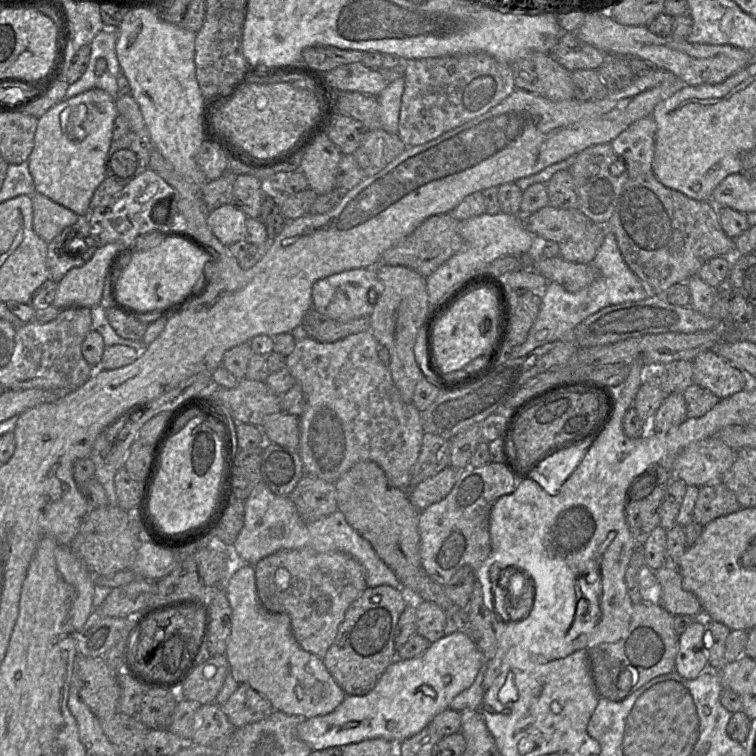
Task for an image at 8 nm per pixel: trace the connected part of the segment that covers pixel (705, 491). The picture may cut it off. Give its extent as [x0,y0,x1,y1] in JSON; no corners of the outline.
[693,482,741,526]

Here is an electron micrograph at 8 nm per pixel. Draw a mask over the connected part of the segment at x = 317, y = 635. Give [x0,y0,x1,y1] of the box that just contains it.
[254,549,367,658]

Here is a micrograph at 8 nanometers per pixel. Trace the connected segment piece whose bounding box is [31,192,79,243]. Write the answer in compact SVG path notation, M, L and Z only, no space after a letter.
M39 192L32 194L31 199L33 229L40 238L48 243L66 227L73 225L79 218L79 215L72 210L54 202Z

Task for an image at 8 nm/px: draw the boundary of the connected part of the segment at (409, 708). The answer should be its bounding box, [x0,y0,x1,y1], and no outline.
[297,631,485,751]

